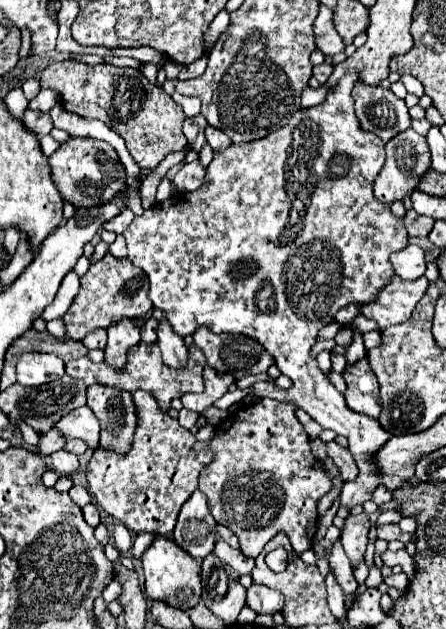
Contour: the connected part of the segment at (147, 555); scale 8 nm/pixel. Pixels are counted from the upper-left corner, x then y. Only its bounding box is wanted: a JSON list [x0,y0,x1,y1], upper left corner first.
[142,537,202,611]

